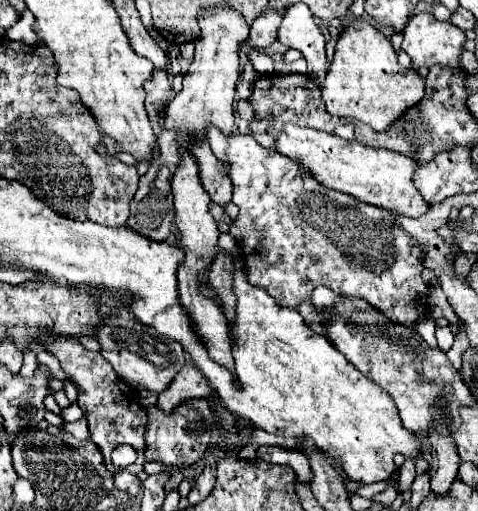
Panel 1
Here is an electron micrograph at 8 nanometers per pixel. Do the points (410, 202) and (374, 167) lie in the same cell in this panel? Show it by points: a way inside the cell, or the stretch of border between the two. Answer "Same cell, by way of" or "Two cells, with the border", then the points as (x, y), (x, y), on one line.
Same cell, by way of (396, 183)

